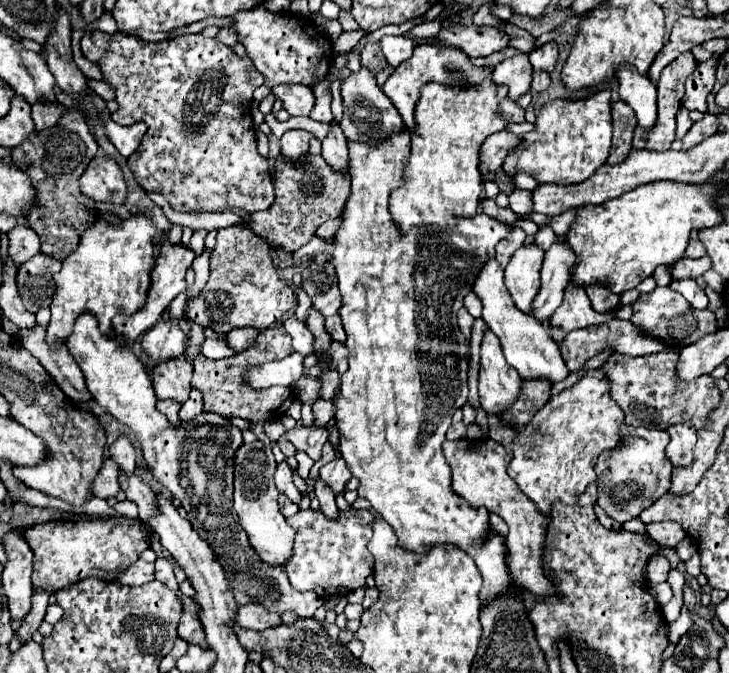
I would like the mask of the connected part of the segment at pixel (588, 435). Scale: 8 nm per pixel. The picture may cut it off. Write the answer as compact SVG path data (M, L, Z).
M588 369L572 387L550 397L532 421L518 429L508 475L544 515L550 513L556 499L574 505L588 483L596 481L594 465L598 455L620 443L622 423L624 413L610 397L610 381L606 379L606 373L600 369Z

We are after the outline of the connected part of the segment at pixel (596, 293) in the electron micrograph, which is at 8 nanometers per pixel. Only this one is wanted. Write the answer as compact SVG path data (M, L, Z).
M590 285L590 287L586 287L586 295L588 295L590 303L592 303L592 309L598 311L598 313L606 313L606 311L614 309L618 305L618 299L620 299L618 295L612 295L602 285Z

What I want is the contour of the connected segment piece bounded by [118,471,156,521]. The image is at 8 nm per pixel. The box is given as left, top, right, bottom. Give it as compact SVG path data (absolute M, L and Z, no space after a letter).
M120 471L120 489L126 493L126 499L134 501L138 505L138 515L142 521L146 521L152 513L154 507L154 493L150 491L150 487L142 481L142 477L138 475L124 475L124 471Z

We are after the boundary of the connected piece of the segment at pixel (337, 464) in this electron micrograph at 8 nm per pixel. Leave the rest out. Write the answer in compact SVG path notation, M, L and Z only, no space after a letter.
M336 457L334 461L326 463L322 469L320 469L320 477L326 485L330 485L334 489L334 493L340 493L344 491L344 485L350 481L352 473L350 469L346 467L346 463L342 461L342 457Z

